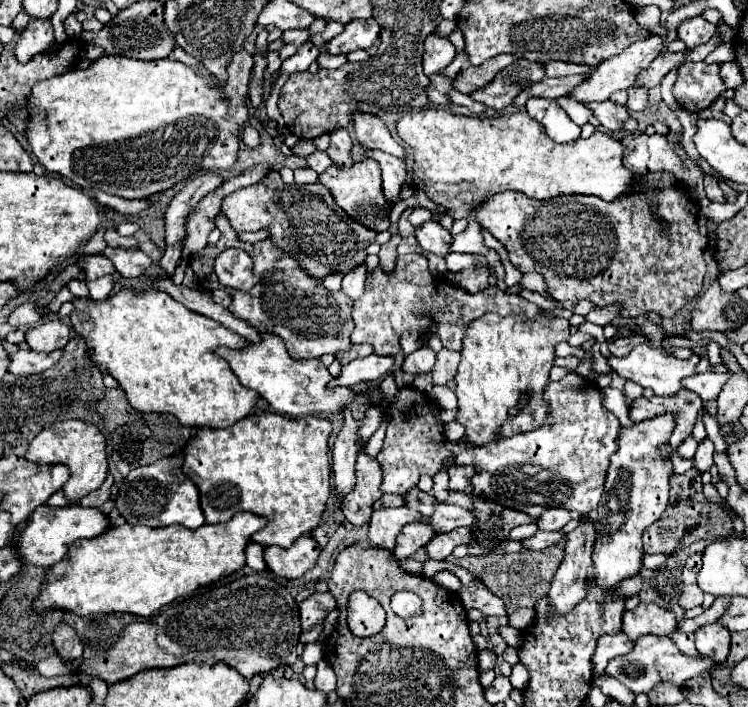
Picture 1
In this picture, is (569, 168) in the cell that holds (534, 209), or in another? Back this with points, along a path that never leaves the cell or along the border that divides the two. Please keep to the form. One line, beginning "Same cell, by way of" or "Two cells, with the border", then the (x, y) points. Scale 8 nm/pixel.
Two cells, with the border (498, 194), (505, 191), (521, 192), (523, 195), (529, 196), (534, 200), (549, 200), (563, 195), (592, 195), (597, 197)

